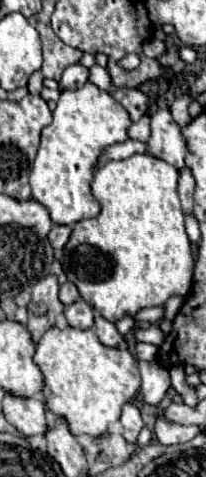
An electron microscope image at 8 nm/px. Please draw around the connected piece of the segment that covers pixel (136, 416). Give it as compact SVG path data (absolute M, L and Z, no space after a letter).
M125 404L125 406L123 406L121 426L123 426L123 438L125 438L129 444L135 444L141 428L143 428L143 420L141 420L141 414L139 414L137 406L133 406L133 404Z

